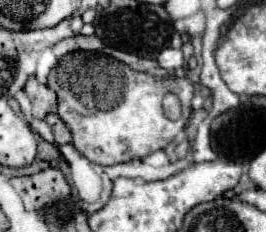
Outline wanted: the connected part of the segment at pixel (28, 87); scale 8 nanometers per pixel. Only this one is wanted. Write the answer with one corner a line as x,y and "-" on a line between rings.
31,76
25,84
25,94
27,98
33,102
33,116
35,118
45,118
49,112
53,112
53,108
57,106
57,96
51,88
47,88
45,84
37,82
35,76

